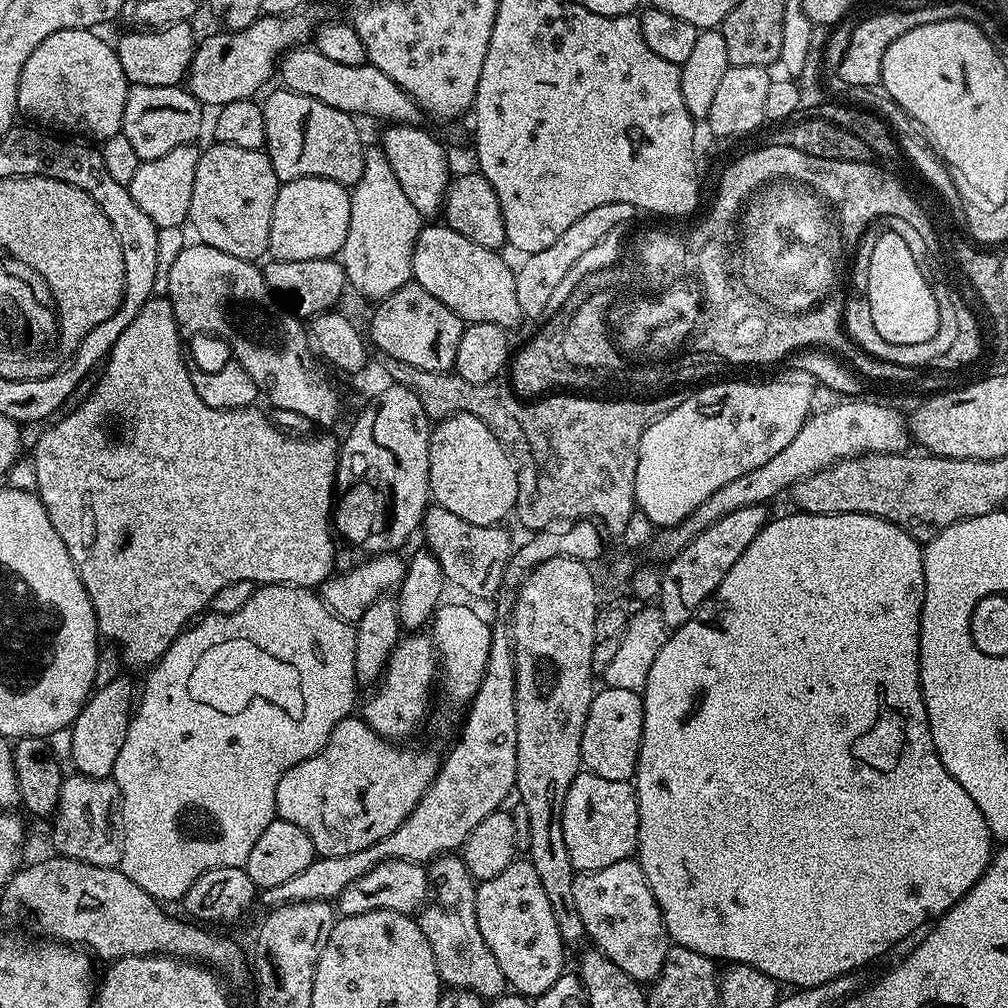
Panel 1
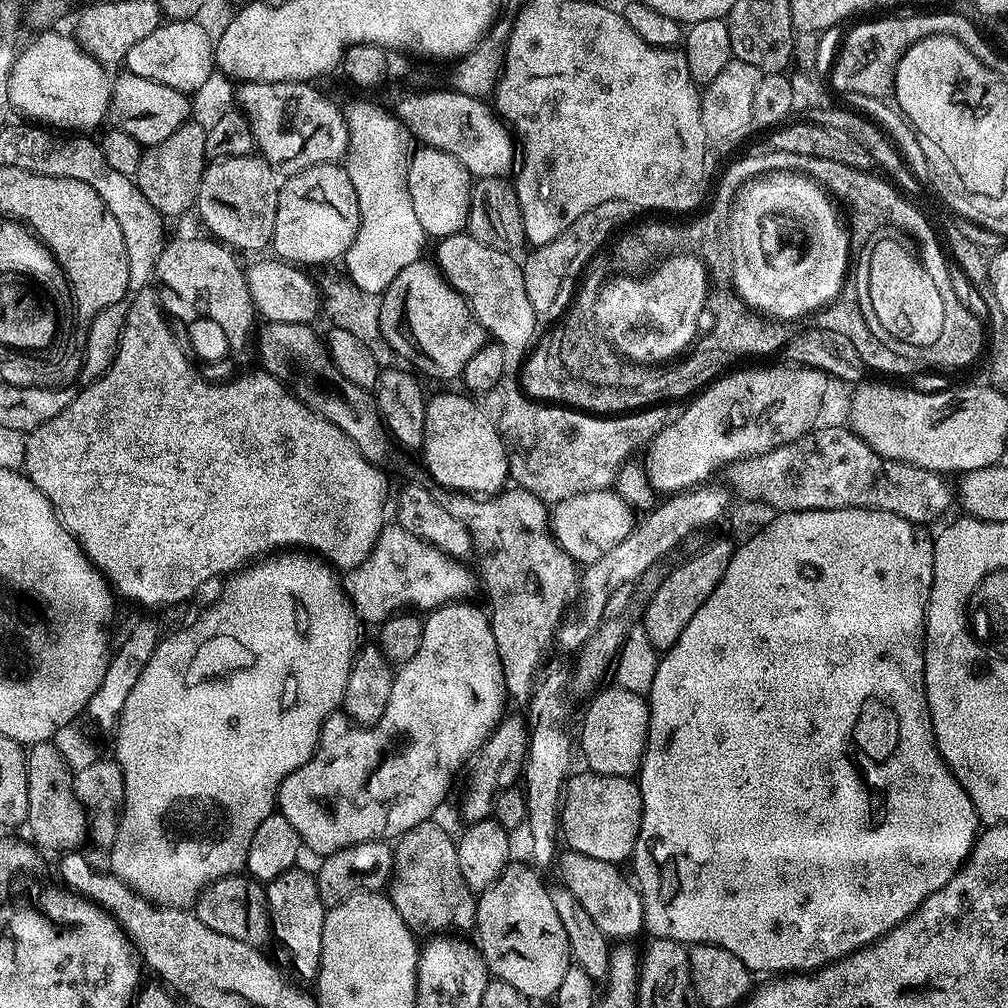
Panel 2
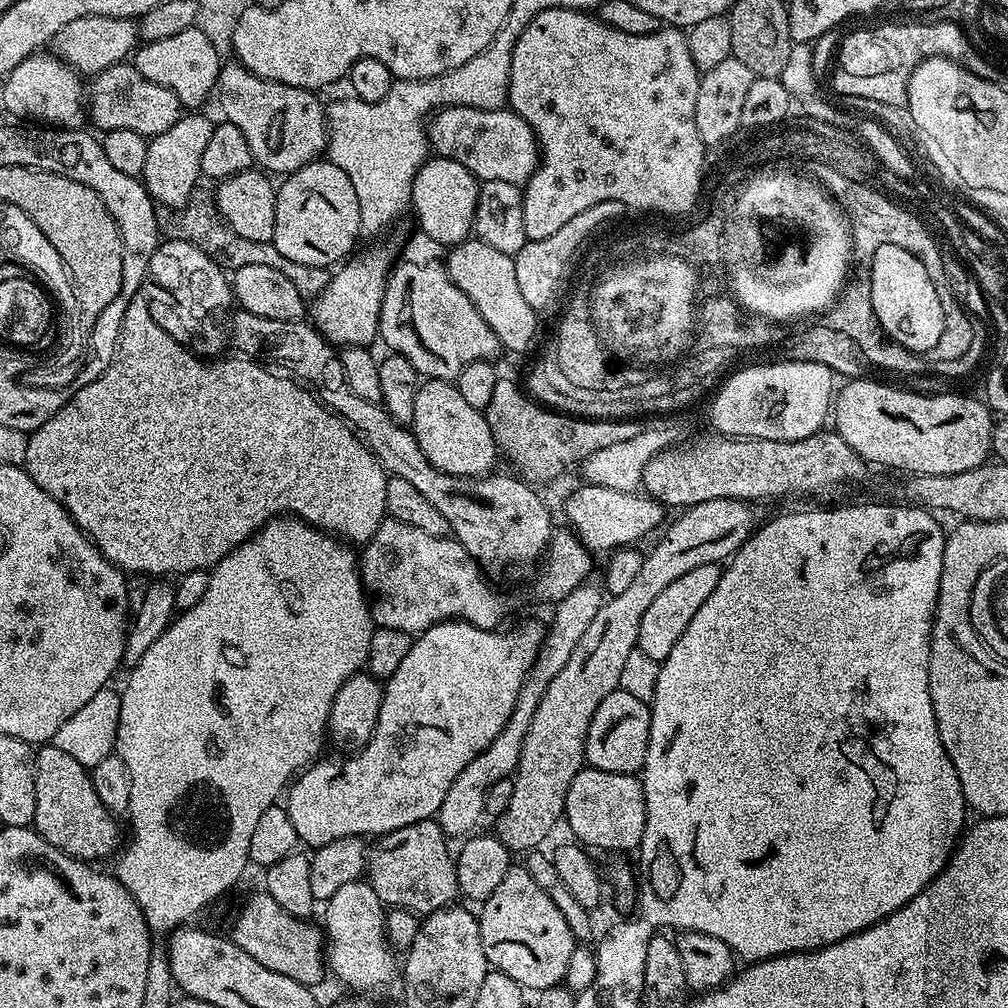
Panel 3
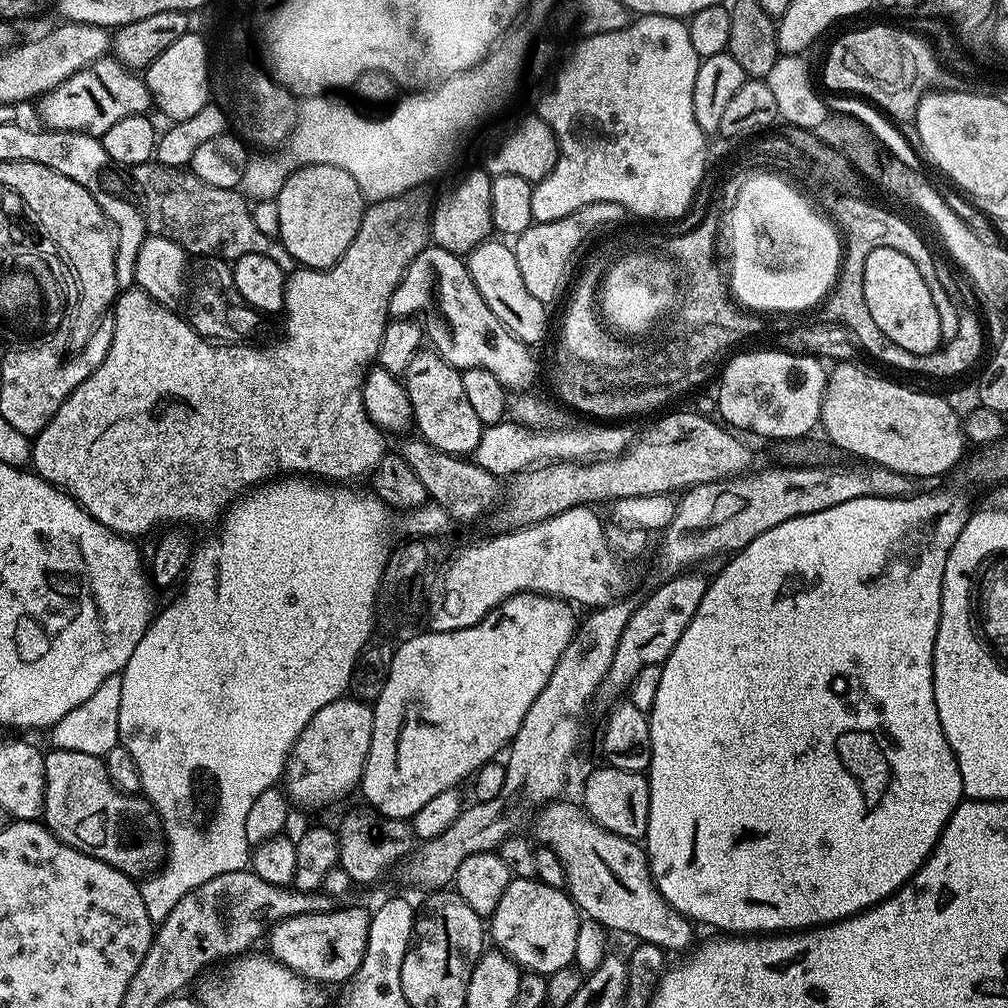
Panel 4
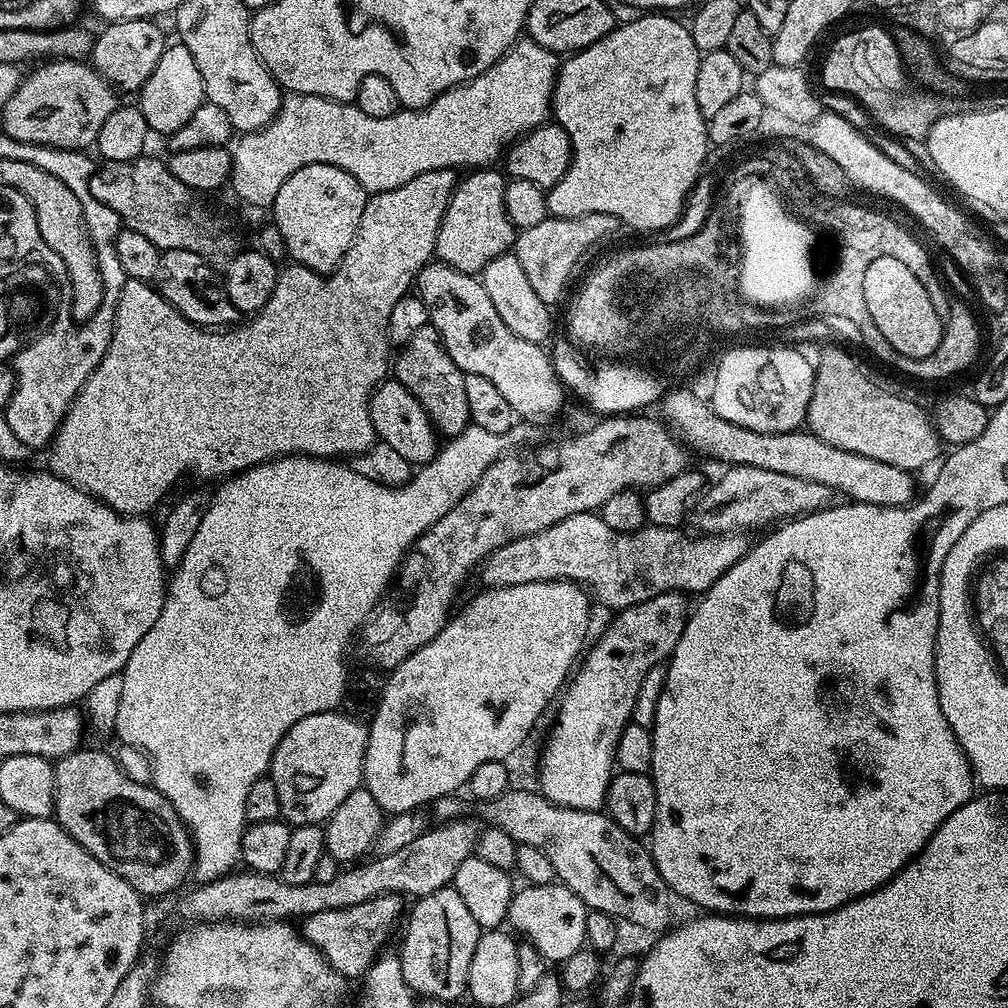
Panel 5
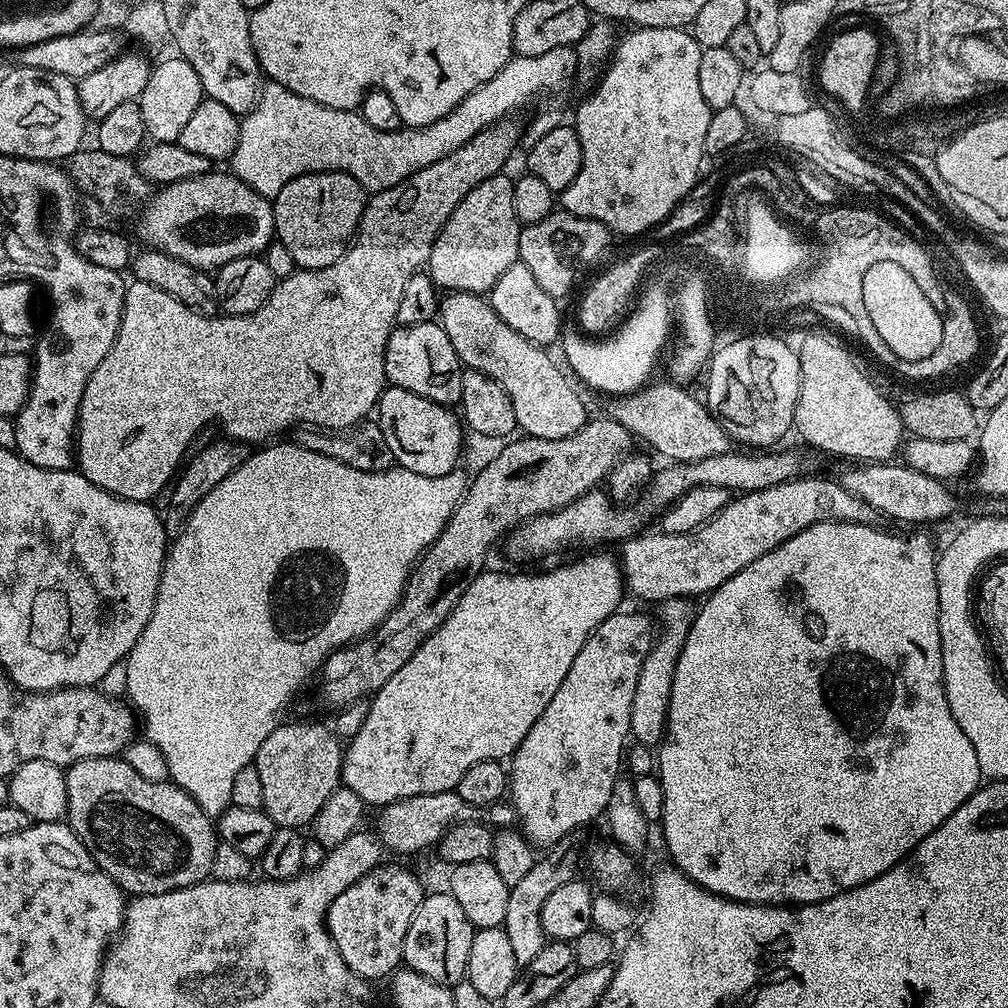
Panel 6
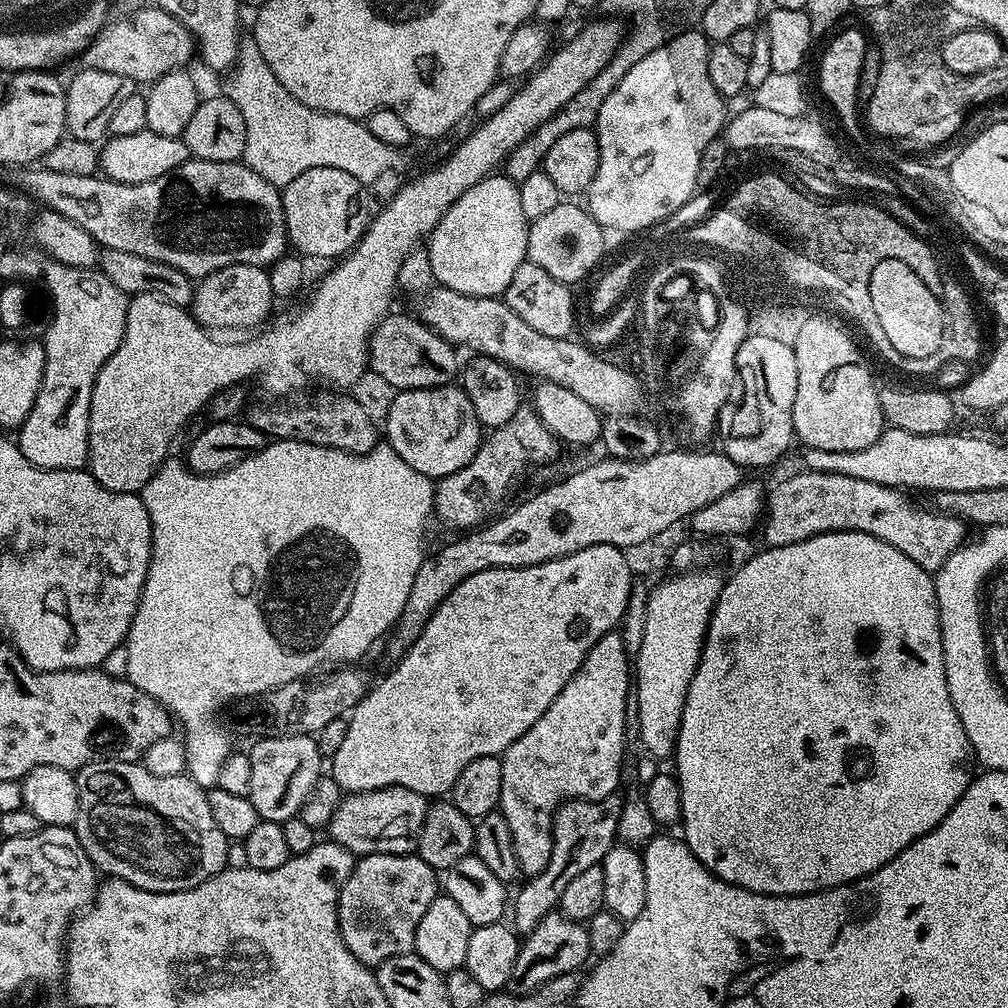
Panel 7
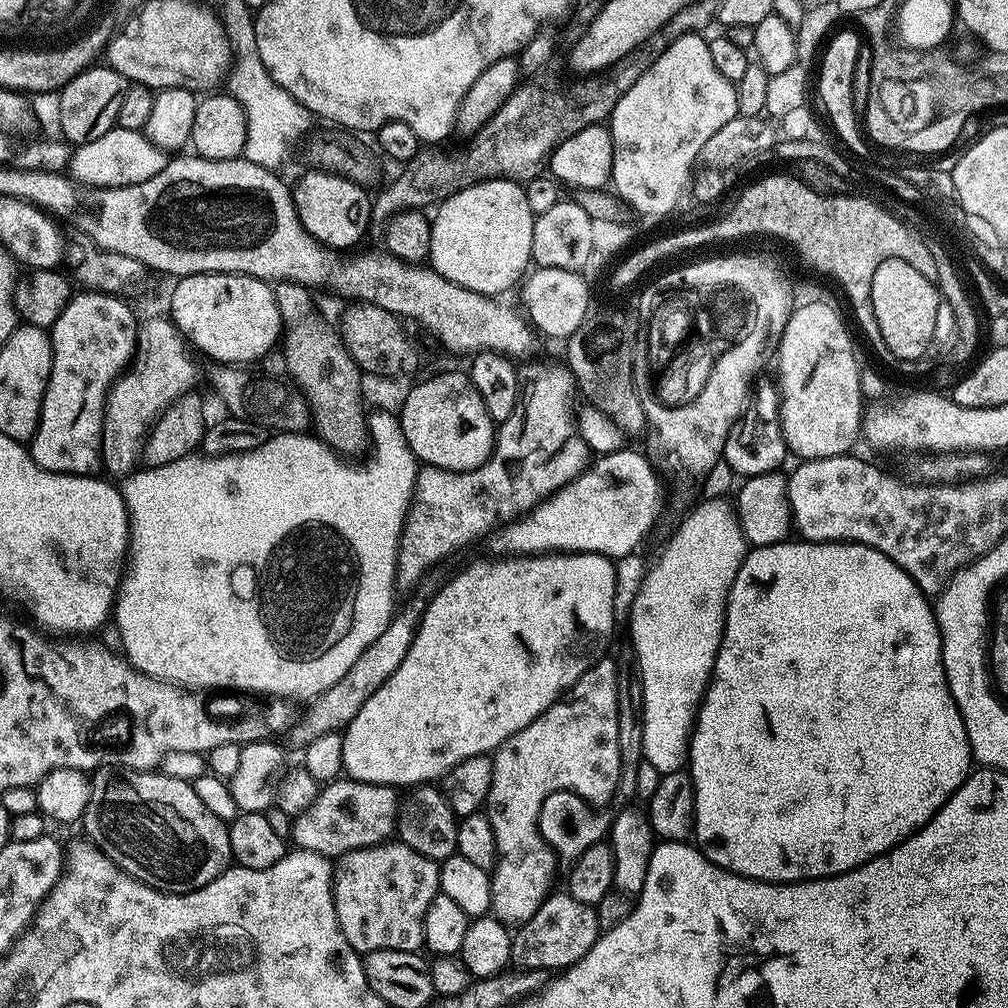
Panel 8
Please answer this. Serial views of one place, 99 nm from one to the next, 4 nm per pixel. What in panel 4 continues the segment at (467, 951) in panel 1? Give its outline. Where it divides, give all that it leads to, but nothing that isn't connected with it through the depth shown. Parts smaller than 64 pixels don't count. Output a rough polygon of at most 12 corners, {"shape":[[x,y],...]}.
{"shape":[[372,810],[338,827],[353,885],[380,880],[413,851],[414,828]]}

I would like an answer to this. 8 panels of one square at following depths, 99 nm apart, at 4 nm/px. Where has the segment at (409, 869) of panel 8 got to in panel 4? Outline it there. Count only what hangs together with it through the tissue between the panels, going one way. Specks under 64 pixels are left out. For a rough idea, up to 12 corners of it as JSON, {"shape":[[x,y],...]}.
{"shape":[[369,909],[278,920],[272,959],[343,985],[368,941]]}

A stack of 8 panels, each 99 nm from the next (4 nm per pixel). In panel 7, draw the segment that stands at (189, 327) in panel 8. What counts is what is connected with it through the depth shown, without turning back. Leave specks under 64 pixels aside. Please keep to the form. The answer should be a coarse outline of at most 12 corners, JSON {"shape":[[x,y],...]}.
{"shape":[[231,264],[195,285],[190,311],[209,330],[269,319],[263,267]]}

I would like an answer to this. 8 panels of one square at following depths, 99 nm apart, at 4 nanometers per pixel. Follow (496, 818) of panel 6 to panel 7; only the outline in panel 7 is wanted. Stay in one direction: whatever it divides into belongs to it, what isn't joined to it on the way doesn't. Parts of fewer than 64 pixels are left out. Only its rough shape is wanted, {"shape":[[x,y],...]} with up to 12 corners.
{"shape":[[397,784],[341,799],[326,836],[357,858],[420,847],[429,797]]}

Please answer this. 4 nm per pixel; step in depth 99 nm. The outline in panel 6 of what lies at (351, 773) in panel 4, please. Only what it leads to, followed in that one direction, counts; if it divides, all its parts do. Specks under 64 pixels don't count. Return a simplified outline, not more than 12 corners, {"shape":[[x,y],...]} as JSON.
{"shape":[[277,725],[254,761],[264,811],[309,825],[339,787],[328,727]]}

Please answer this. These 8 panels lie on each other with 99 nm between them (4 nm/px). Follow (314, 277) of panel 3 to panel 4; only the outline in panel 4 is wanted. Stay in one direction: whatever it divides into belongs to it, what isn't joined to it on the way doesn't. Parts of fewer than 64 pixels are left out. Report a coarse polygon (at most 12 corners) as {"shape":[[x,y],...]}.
{"shape":[[155,162],[131,169],[149,233],[189,257],[260,254],[298,265],[262,234],[237,189]]}

